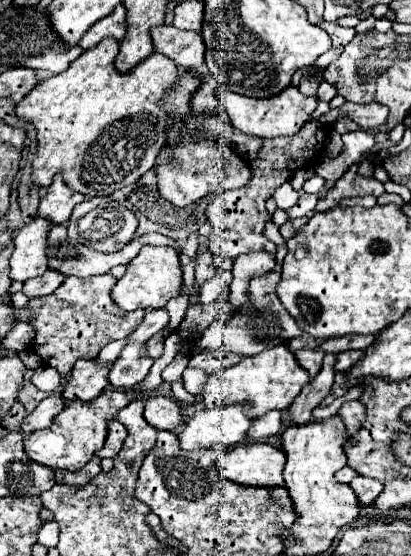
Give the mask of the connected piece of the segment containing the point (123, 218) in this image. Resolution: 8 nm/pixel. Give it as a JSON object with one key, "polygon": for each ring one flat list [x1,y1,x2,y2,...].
{"polygon":[[96,196,96,198,80,202,74,208,70,224,68,224,68,234,70,234,70,238,94,248,96,252,116,252,126,242,132,240,136,226,138,226,138,220,132,214,132,210,128,210,126,206,122,206,118,202,110,202,104,196]]}

